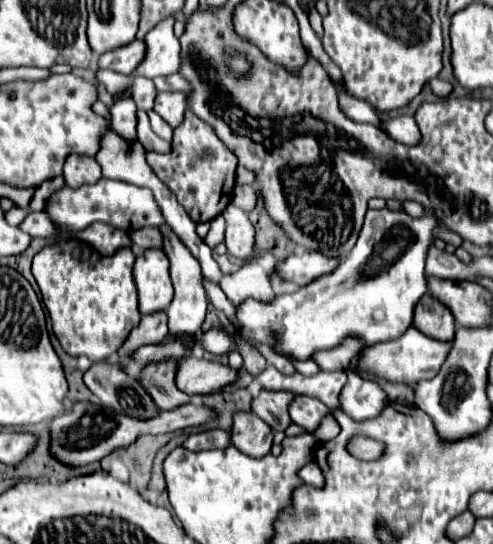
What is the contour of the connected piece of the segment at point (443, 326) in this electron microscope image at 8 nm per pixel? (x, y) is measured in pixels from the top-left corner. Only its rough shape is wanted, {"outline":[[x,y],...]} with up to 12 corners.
{"outline":[[424,294],[414,326],[430,338],[454,338],[456,320],[448,306]]}

